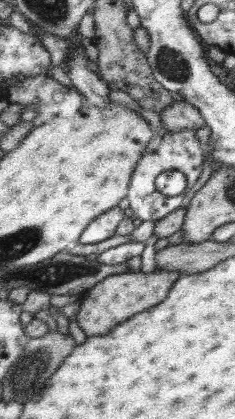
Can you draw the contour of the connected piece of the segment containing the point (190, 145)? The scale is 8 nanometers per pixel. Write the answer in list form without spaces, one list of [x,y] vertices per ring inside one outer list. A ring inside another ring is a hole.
[[[183,129],[183,131],[171,132],[163,136],[154,135],[153,139],[149,141],[147,149],[145,149],[139,163],[137,163],[138,167],[132,173],[132,181],[126,196],[127,200],[129,200],[131,211],[142,222],[157,222],[169,213],[180,209],[183,201],[185,201],[185,193],[175,197],[166,197],[157,191],[155,179],[159,176],[159,173],[173,170],[181,171],[187,177],[189,189],[196,184],[203,170],[203,154],[205,151],[205,147],[195,135],[196,130]]]

